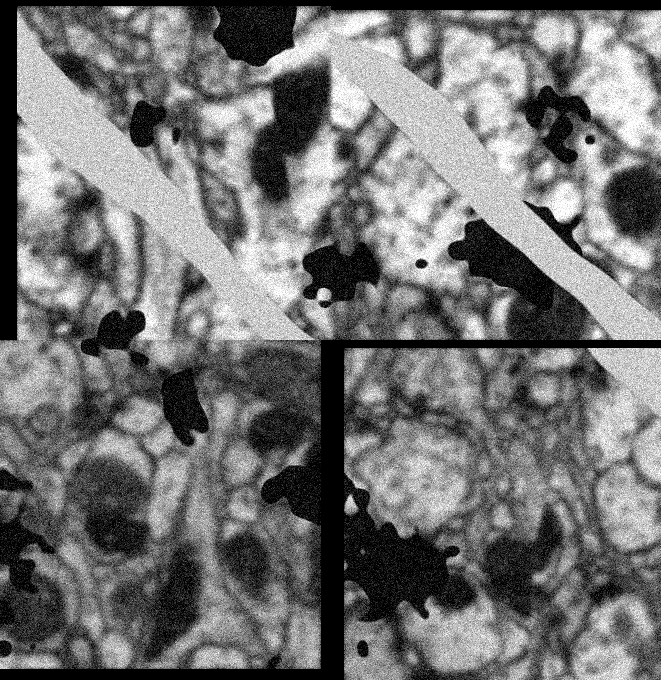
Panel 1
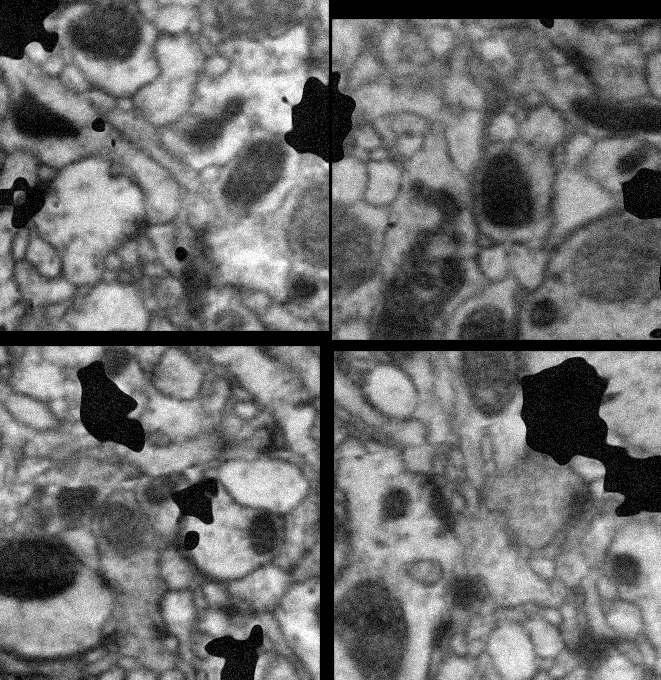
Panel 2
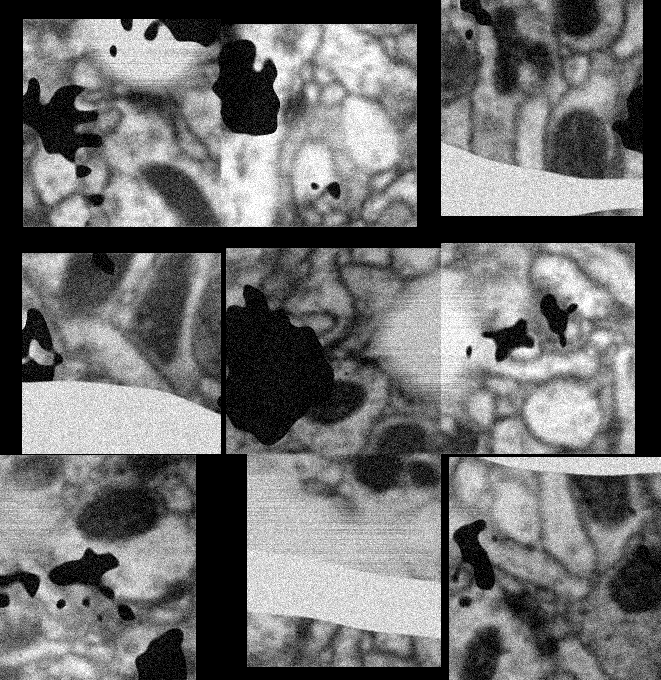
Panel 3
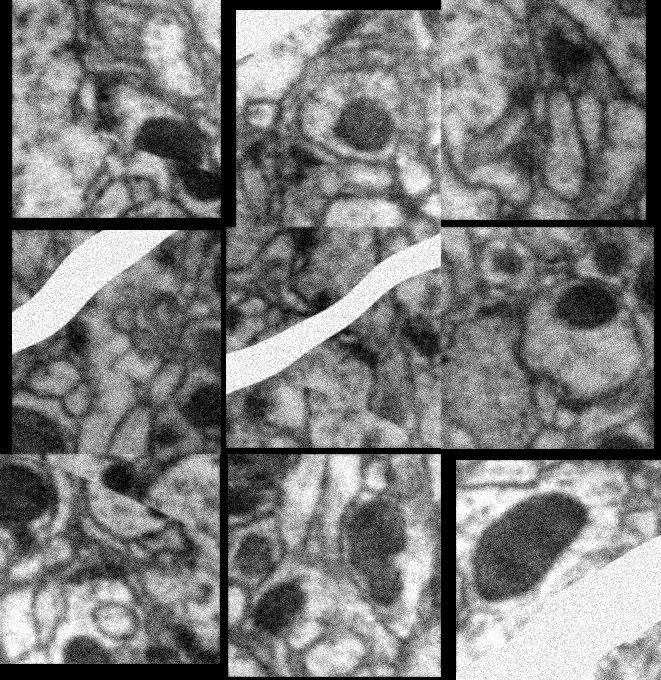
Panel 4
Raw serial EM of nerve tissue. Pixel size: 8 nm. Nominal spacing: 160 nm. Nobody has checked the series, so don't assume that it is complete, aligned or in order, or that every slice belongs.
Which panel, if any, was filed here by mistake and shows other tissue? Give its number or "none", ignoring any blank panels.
none

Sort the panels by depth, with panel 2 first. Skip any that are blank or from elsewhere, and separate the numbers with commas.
2, 3, 4, 1

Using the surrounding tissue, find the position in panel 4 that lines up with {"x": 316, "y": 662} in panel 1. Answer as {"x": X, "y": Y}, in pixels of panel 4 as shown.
{"x": 435, "y": 654}

